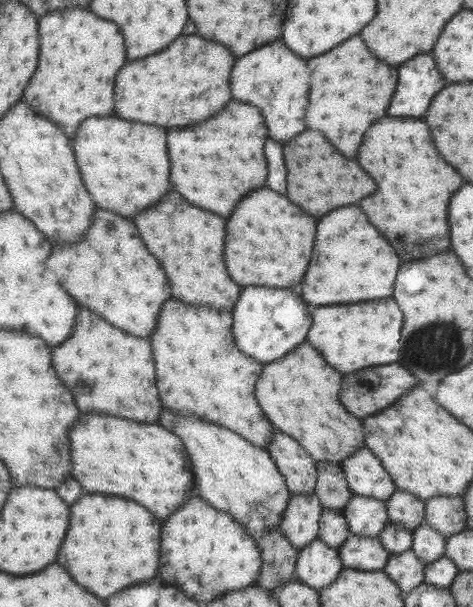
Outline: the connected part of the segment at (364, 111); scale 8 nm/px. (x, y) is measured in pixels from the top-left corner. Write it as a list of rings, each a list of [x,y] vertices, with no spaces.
[[[359,36],[347,38],[339,50],[331,50],[331,54],[311,58],[309,62],[315,64],[315,86],[311,86],[311,110],[307,110],[307,122],[311,122],[311,130],[327,134],[347,158],[353,158],[365,130],[377,118],[387,114],[387,106],[397,86],[397,72],[371,56]]]

